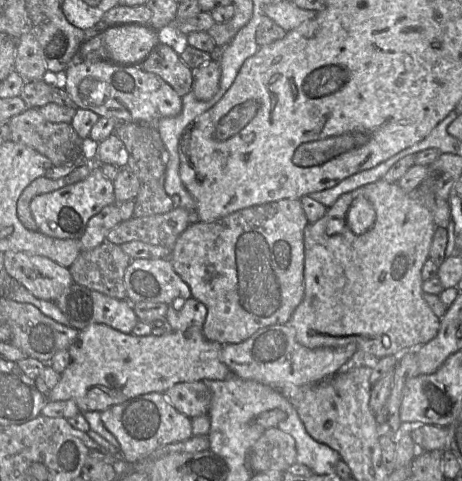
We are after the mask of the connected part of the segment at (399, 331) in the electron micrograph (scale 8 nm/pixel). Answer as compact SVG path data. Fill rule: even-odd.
M383 179L363 185L353 191L342 194L336 202L327 209L325 215L314 223L308 223L304 229L304 296L300 304L294 310L289 322L294 328L297 341L304 347L315 349L321 347L340 347L350 343L374 359L385 356L400 356L402 353L414 350L432 340L438 333L440 318L437 317L423 300L421 270L425 261L429 258L429 249L432 237L436 229L431 212L417 201L412 193L405 192L396 182L389 183ZM366 197L375 210L373 225L362 234L355 234L346 222L346 213L355 198Z

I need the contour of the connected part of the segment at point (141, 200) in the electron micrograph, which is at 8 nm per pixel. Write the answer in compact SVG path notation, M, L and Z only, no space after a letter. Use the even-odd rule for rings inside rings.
M119 122L114 133L124 143L128 152L128 166L137 176L140 189L135 199L134 217L164 214L174 208L172 198L164 188L168 151L163 143L156 123Z

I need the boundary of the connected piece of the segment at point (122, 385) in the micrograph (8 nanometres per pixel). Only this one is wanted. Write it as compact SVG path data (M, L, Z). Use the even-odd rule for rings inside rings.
M91 324L79 331L78 338L68 348L70 363L46 398L73 400L81 413L102 412L141 395L164 393L178 383L225 380L232 372L221 361L222 346L207 340L197 326L162 336L135 336L105 324Z

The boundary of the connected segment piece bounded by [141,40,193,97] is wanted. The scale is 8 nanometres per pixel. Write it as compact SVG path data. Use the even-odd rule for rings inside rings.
M163 40L157 50L143 63L141 69L158 75L180 97L192 90L193 71L181 60L178 52Z

